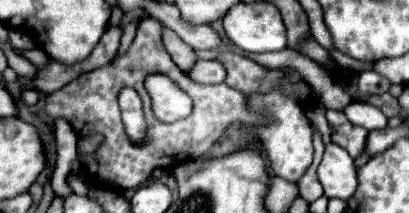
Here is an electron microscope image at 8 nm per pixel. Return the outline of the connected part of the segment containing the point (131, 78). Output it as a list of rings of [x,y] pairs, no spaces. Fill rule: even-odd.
[[[144,18],[138,26],[136,38],[122,56],[116,56],[110,64],[102,68],[80,74],[74,82],[68,82],[60,90],[46,94],[46,114],[54,120],[64,118],[79,140],[92,134],[104,136],[104,142],[98,146],[98,150],[84,156],[83,165],[86,170],[90,170],[94,182],[104,182],[112,190],[124,190],[126,186],[142,184],[150,178],[154,168],[170,168],[184,160],[204,156],[232,122],[262,120],[254,118],[248,112],[242,92],[228,88],[226,84],[196,84],[180,68],[176,68],[176,64],[170,60],[168,52],[162,46],[160,30],[162,24],[156,18]],[[148,74],[166,74],[176,84],[180,84],[180,88],[194,102],[192,114],[174,124],[160,124],[150,110],[150,98],[142,86]],[[122,88],[134,88],[142,98],[142,108],[148,124],[142,142],[132,142],[132,138],[124,130],[118,106],[118,94]]]

